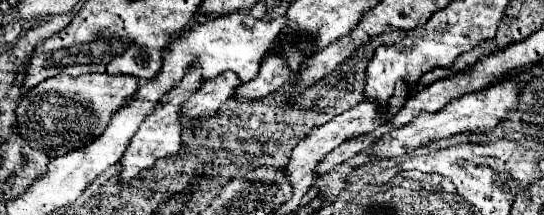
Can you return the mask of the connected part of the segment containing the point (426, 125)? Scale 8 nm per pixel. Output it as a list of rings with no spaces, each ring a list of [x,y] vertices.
[[[503,81],[503,83],[495,83],[487,89],[481,89],[479,93],[469,93],[463,95],[459,99],[453,99],[451,103],[445,105],[445,109],[437,111],[437,113],[425,113],[415,117],[409,125],[393,129],[391,133],[383,135],[375,147],[371,155],[379,155],[379,157],[397,157],[403,155],[427,141],[433,139],[445,139],[451,137],[455,133],[463,133],[463,131],[485,131],[495,127],[501,119],[507,117],[507,111],[517,107],[517,97],[519,97],[519,85],[515,81]]]

